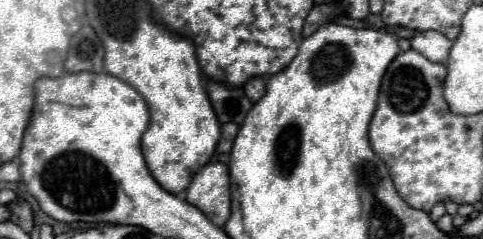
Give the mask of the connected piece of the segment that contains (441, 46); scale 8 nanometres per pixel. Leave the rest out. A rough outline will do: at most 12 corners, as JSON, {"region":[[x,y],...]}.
{"region":[[436,30],[418,32],[412,48],[444,64],[452,40]]}

